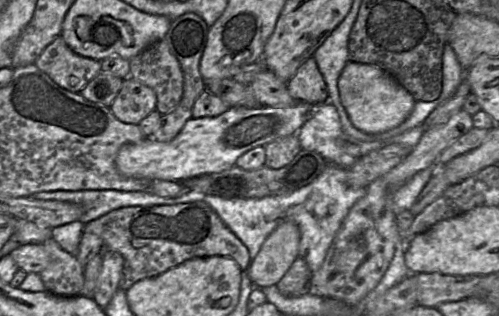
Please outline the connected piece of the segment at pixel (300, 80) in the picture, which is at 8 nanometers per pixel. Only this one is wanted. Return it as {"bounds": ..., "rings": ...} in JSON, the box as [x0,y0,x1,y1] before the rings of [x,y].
{"bounds":[287,56,328,105],"rings":[[[312,56],[299,66],[287,82],[287,89],[290,96],[298,102],[311,105],[328,102],[328,87]]]}

